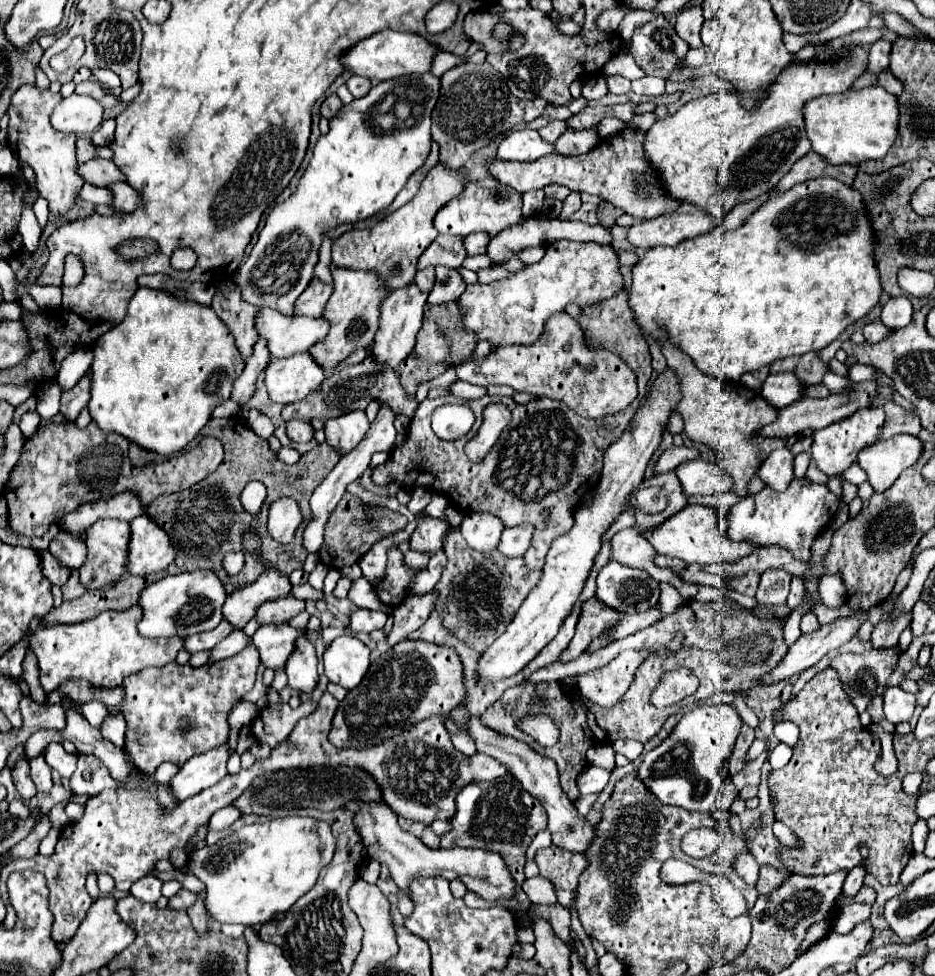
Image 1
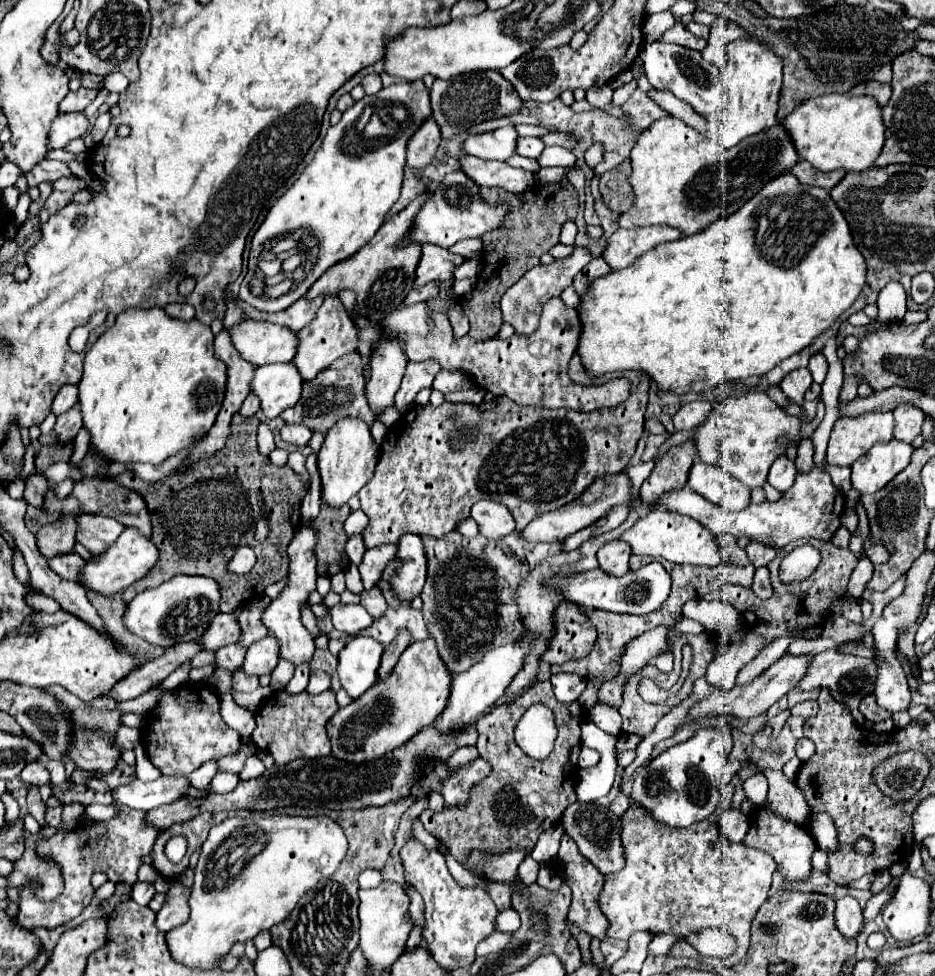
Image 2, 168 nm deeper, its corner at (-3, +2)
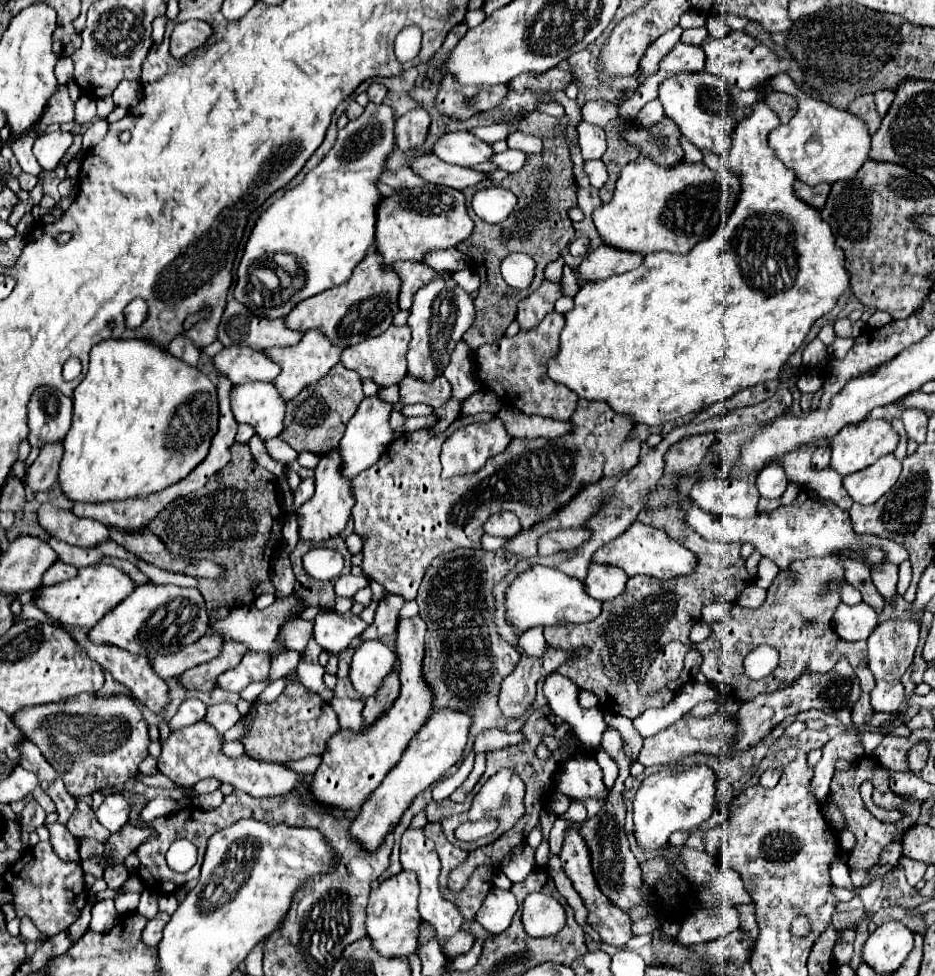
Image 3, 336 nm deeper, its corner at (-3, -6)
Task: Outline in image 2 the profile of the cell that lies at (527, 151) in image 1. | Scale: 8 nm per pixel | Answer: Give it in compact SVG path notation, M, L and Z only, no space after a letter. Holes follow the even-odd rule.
M513 125L499 127L491 133L483 133L477 137L469 137L463 145L467 155L475 155L481 159L495 159L507 161L509 157L517 155L517 131Z

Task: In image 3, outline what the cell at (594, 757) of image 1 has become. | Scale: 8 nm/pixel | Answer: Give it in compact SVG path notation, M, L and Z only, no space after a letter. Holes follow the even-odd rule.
M579 755L563 763L561 771L555 775L557 791L571 799L595 799L605 803L605 783L601 767L597 765L595 757Z

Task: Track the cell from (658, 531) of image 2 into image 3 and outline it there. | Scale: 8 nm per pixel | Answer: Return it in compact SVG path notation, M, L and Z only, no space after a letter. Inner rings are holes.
M637 521L623 535L605 543L601 549L597 549L591 557L591 561L619 567L627 573L627 577L649 575L649 577L661 577L661 579L687 575L695 567L695 555L687 547L681 547L677 541L669 539L669 535L665 535L665 531L649 527L649 525L641 525Z

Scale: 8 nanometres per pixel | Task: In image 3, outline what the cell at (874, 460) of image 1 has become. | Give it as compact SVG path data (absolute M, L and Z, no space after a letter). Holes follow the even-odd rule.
M885 455L877 463L859 473L843 477L843 487L851 495L851 499L859 505L875 503L883 497L897 481L901 473L901 461L895 455Z

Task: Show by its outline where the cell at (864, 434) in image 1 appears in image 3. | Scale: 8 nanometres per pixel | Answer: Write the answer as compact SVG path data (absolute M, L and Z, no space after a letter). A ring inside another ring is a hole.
M865 419L861 427L845 427L845 431L837 433L837 439L831 441L831 467L841 475L851 475L873 465L879 457L895 451L899 443L899 433L893 429L889 421L883 419Z

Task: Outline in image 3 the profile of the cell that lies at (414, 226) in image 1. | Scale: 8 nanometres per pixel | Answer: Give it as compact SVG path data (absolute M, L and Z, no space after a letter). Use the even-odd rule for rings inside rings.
M369 251L367 257L355 267L351 279L333 291L325 291L315 295L313 299L301 301L293 311L285 317L285 327L307 333L311 329L321 331L335 347L351 347L349 343L361 343L369 337L381 335L393 321L393 315L399 311L397 307L397 291L399 279L397 275L383 271L381 255Z

